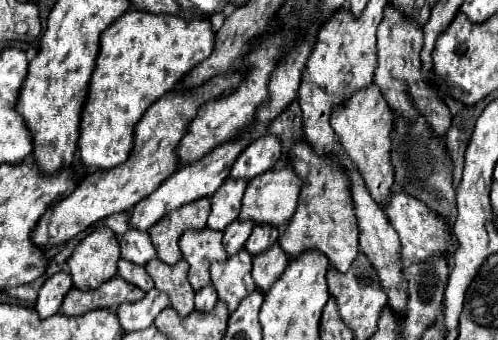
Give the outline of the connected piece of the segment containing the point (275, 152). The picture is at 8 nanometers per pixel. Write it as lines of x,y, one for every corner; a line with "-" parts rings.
263,135
249,143
237,157
237,161
231,167
229,179
253,179
255,175
263,175
269,171
277,159
281,157
281,143
273,135

